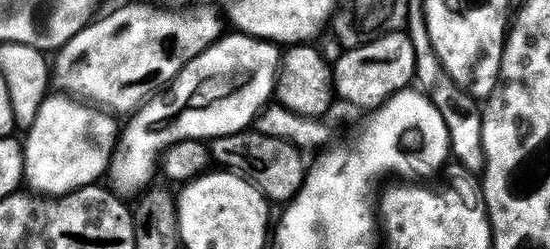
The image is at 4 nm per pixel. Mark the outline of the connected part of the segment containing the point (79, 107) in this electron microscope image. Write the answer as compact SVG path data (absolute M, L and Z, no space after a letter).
M47 96L44 99L31 129L25 134L23 159L25 164L31 162L31 176L26 181L34 179L30 189L43 196L74 194L96 185L99 177L102 179L108 173L117 141L117 129L111 123L110 113L71 96L59 97L63 98Z

